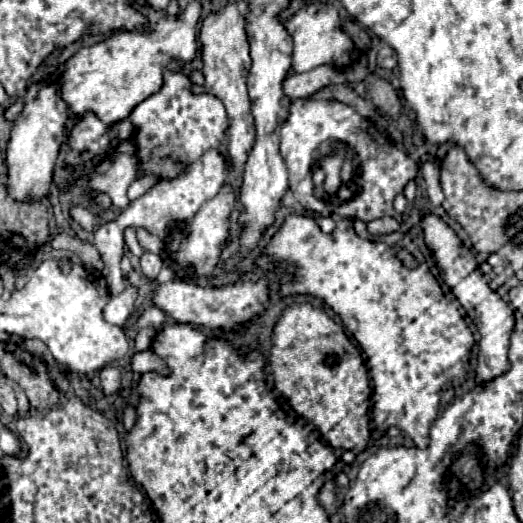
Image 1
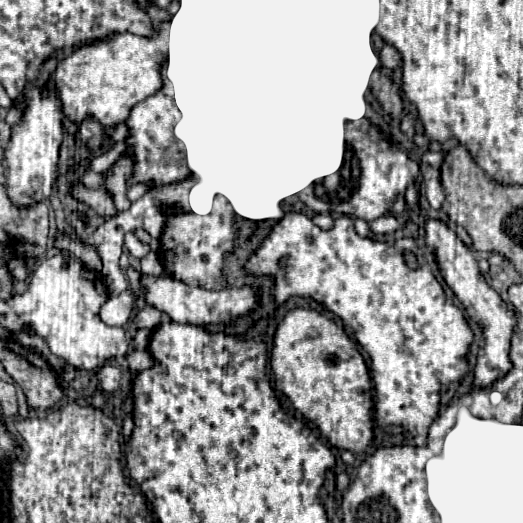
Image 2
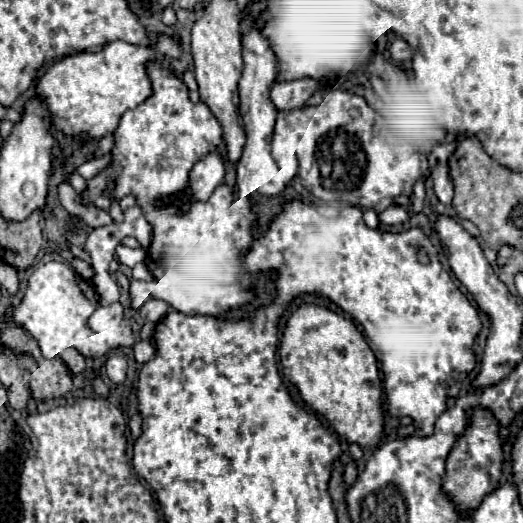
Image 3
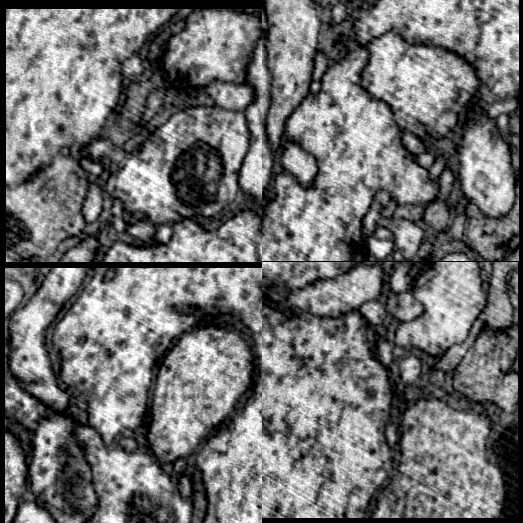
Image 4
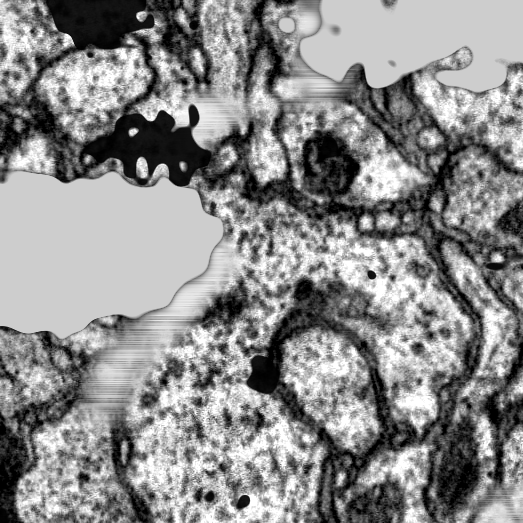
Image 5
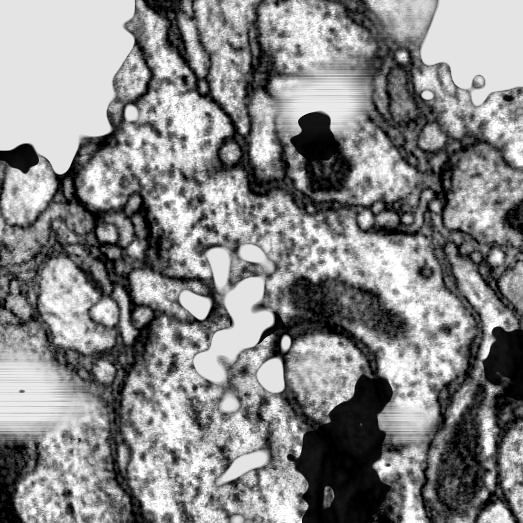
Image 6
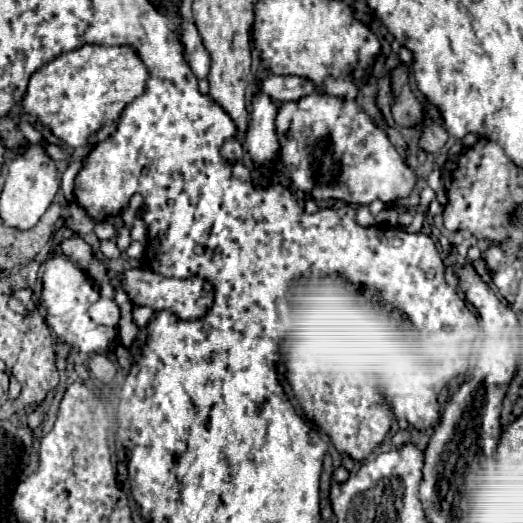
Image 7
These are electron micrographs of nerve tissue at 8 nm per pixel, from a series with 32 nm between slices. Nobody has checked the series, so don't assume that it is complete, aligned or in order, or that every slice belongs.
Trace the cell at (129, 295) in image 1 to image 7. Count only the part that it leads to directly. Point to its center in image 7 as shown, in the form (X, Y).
(105, 312)

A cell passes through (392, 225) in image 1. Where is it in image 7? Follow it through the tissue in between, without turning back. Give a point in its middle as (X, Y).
(388, 215)

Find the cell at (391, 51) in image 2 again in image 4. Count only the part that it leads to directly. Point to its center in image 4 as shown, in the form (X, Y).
(132, 67)

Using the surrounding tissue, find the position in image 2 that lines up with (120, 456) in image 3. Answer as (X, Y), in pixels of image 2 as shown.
(112, 464)

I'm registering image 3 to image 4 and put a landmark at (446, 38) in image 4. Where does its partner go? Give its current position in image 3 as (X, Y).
(63, 47)

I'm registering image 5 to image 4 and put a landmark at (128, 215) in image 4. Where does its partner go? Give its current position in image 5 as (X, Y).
(400, 206)

